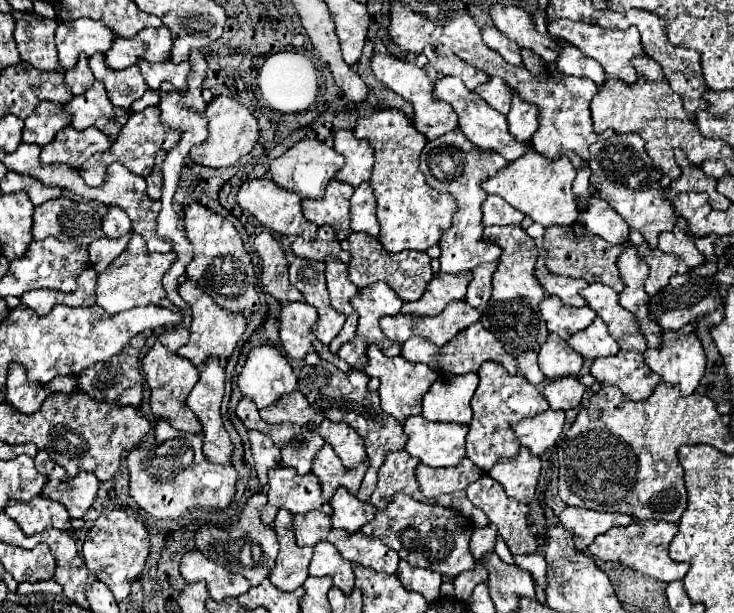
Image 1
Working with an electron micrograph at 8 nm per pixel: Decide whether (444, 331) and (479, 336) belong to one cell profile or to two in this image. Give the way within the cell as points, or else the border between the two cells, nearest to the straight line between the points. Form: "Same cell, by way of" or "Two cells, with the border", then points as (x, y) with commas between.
Two cells, with the border (402, 344), (412, 336), (423, 336), (442, 347), (448, 344), (450, 340), (453, 340), (454, 336), (457, 336), (462, 330), (481, 321)

